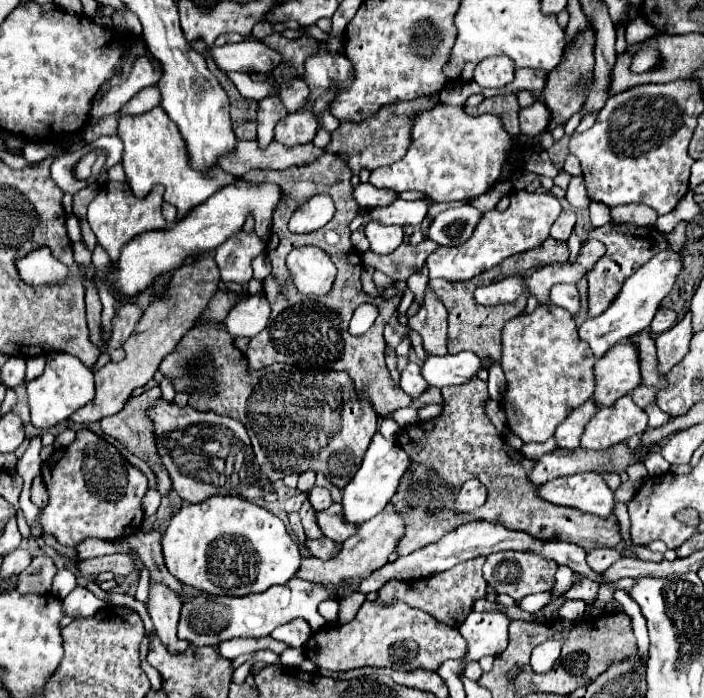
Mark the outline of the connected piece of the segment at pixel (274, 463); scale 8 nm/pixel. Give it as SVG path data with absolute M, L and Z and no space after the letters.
M223 323L195 327L183 337L177 349L163 359L159 369L163 377L173 383L175 391L187 391L193 385L187 375L187 363L191 363L199 351L209 351L217 359L215 367L219 367L217 391L211 395L193 393L189 405L197 411L213 411L239 419L249 431L255 459L267 479L277 481L285 475L313 469L325 473L335 487L343 489L357 473L371 437L377 431L377 413L369 403L359 401L349 375L339 371L307 373L285 363L275 363L249 373L245 355L231 339L233 337L225 331Z

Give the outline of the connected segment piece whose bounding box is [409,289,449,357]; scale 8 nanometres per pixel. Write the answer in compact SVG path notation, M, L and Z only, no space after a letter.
M431 289L425 293L425 305L409 319L411 329L415 329L423 339L425 355L447 355L447 311L443 303L433 295Z

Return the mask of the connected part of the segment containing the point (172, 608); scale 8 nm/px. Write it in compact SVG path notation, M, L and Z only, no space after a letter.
M153 585L149 589L147 607L161 643L165 643L165 647L169 647L169 651L173 653L185 651L191 643L177 639L177 623L181 617L183 601L165 585Z

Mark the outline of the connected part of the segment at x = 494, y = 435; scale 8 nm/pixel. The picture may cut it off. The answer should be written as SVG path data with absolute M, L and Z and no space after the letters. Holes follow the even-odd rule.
M475 377L465 385L445 387L443 399L445 415L401 429L397 439L413 459L413 467L405 473L391 499L395 511L407 515L407 531L397 547L399 555L427 547L429 543L439 541L445 533L471 521L499 523L505 529L525 531L539 539L553 535L559 541L581 545L585 551L595 547L613 547L623 553L625 543L615 517L597 517L571 507L557 507L545 503L545 499L537 495L537 485L529 483L529 471L533 471L535 461L527 459L521 451L511 449L485 413L485 403L489 401L485 381ZM467 479L479 479L487 487L487 503L469 513L455 513L455 495Z

